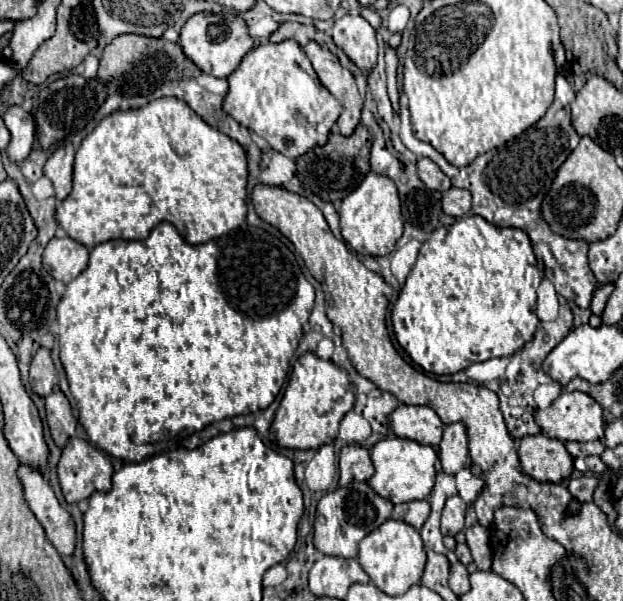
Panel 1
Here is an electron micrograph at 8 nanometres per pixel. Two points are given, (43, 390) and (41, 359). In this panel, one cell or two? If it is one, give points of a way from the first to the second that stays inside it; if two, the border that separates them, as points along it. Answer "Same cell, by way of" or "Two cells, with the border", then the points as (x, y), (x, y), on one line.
Same cell, by way of (48, 375)

